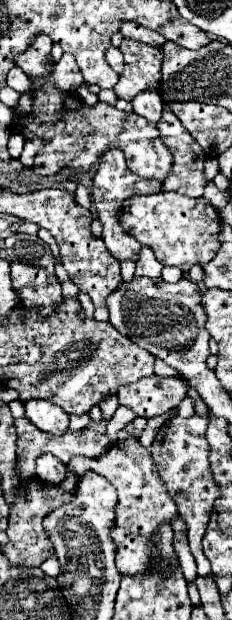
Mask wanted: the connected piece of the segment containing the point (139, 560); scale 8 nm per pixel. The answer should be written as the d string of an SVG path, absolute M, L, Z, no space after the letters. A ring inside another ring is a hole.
M128 438L122 444L114 444L108 452L104 452L98 458L88 456L74 456L68 462L68 468L82 478L86 472L96 472L104 476L118 492L118 504L116 504L116 518L114 526L110 530L112 542L116 544L116 568L122 576L146 576L152 572L172 572L172 564L164 560L162 556L154 554L156 548L156 534L162 524L170 524L176 516L176 504L172 498L168 498L168 492L164 486L160 486L160 476L156 474L156 464L152 462L150 452L140 446L138 440Z

